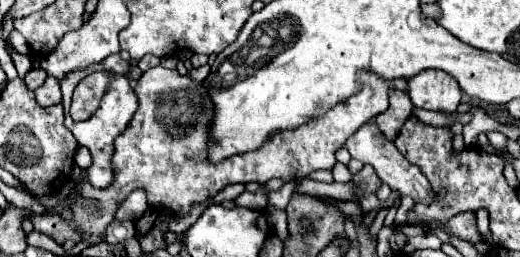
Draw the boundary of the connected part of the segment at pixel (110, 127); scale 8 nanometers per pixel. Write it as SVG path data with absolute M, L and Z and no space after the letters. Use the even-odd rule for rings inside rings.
M109 55L105 61L101 63L93 63L85 69L79 69L79 71L71 71L69 75L65 75L65 79L61 81L61 93L62 93L62 105L64 107L64 123L67 125L67 129L71 129L71 133L75 135L75 139L79 141L79 145L87 147L93 155L93 165L87 169L87 179L93 183L93 187L107 187L111 181L113 181L113 171L111 171L111 155L113 155L113 139L125 131L125 127L129 125L133 113L137 111L137 95L129 83L129 65L125 61L121 61L119 55ZM99 69L111 69L115 73L119 73L121 77L113 81L113 85L109 87L107 95L103 97L101 101L101 107L99 107L99 117L91 117L83 123L73 123L73 119L70 116L70 105L73 95L73 87L77 87L77 83L91 75L93 71L99 71ZM131 115L131 117L127 117Z

